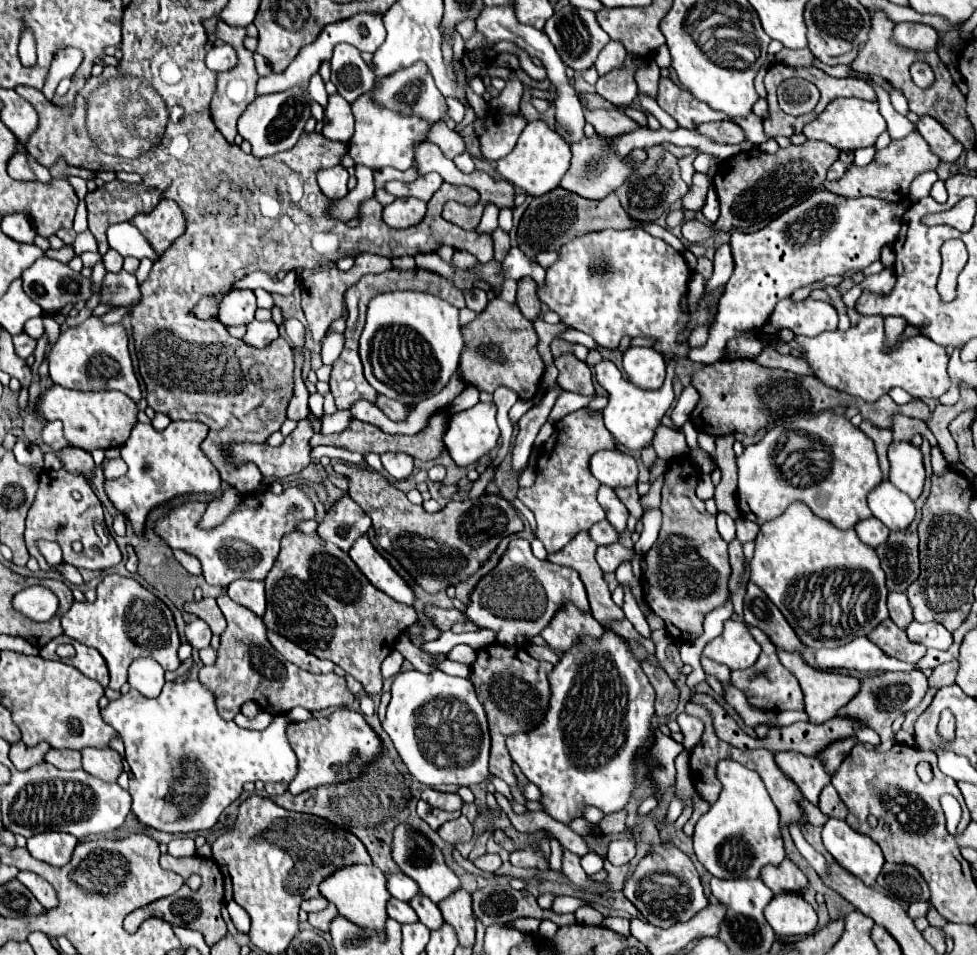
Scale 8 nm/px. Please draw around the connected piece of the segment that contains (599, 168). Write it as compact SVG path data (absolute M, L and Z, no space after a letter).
M595 135L595 137L587 137L585 141L577 141L571 145L573 159L571 159L569 173L565 173L565 177L561 181L561 187L569 189L581 197L587 197L587 199L603 199L631 175L633 165L619 159L611 149L605 149L605 145L601 145L601 141L603 141L603 137Z

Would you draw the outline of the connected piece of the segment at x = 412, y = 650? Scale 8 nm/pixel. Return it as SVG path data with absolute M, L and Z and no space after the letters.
M405 633L397 639L395 649L397 649L407 661L411 661L411 665L413 665L417 671L423 671L423 673L435 671L435 669L437 669L437 663L445 661L445 655L433 655L433 653L423 651L421 647L415 647Z

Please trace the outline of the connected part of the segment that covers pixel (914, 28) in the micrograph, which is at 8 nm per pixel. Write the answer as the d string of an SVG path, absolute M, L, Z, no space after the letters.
M895 23L893 39L911 51L933 51L939 43L939 33L923 23Z

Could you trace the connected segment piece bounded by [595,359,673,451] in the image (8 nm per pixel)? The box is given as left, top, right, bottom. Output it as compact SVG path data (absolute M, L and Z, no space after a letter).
M603 359L601 363L595 365L597 381L609 393L609 403L607 403L607 407L603 411L605 427L611 431L615 441L619 445L623 445L625 449L629 449L629 451L643 451L645 447L649 447L653 443L655 429L661 425L661 419L665 417L665 413L669 411L669 407L673 403L673 387L671 387L673 373L671 371L673 371L673 363L669 365L669 375L667 375L667 379L665 379L661 389L641 391L633 383L629 383L623 377L623 373L609 359Z

